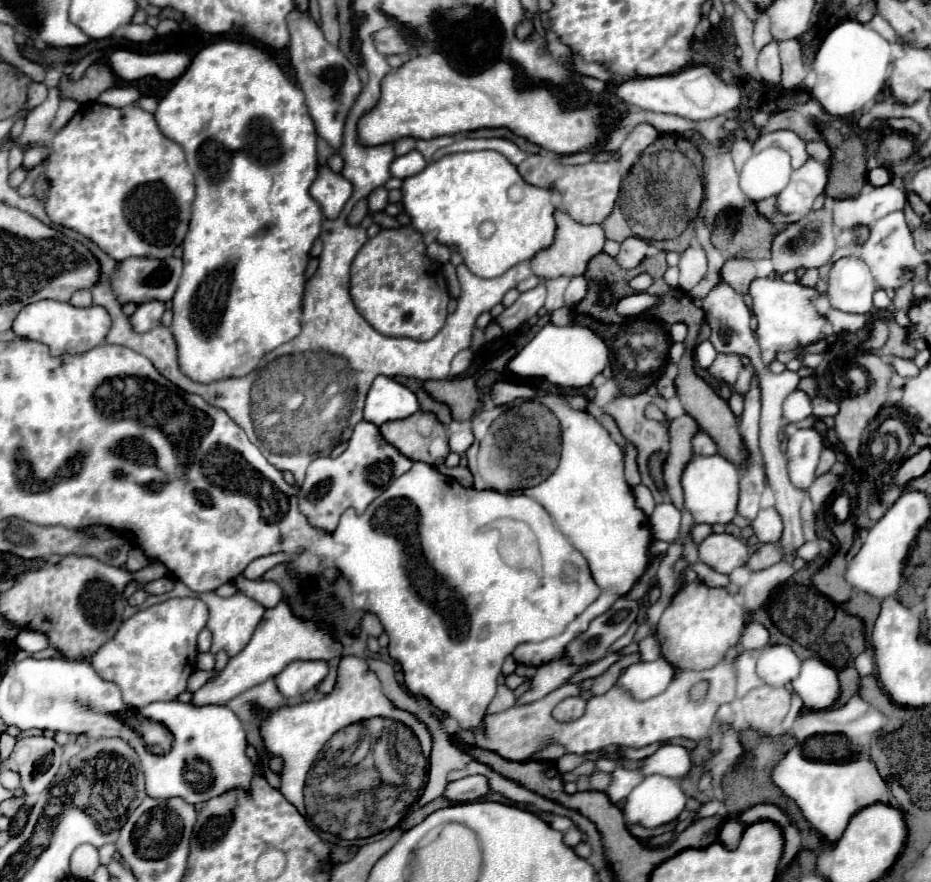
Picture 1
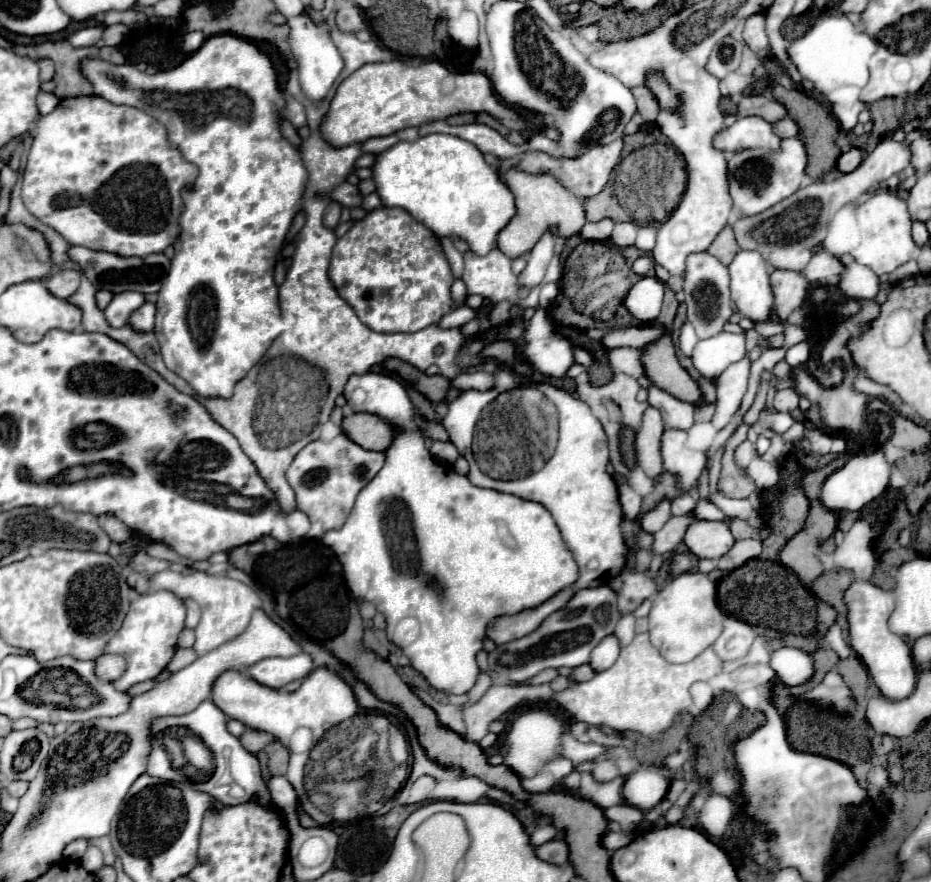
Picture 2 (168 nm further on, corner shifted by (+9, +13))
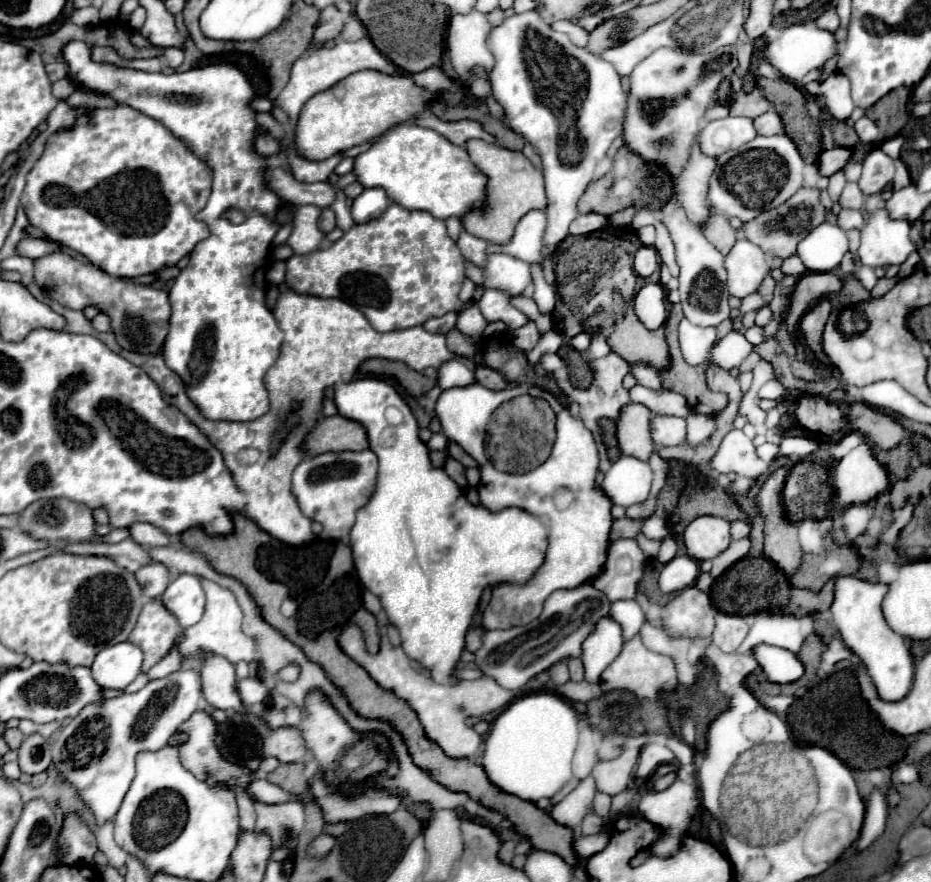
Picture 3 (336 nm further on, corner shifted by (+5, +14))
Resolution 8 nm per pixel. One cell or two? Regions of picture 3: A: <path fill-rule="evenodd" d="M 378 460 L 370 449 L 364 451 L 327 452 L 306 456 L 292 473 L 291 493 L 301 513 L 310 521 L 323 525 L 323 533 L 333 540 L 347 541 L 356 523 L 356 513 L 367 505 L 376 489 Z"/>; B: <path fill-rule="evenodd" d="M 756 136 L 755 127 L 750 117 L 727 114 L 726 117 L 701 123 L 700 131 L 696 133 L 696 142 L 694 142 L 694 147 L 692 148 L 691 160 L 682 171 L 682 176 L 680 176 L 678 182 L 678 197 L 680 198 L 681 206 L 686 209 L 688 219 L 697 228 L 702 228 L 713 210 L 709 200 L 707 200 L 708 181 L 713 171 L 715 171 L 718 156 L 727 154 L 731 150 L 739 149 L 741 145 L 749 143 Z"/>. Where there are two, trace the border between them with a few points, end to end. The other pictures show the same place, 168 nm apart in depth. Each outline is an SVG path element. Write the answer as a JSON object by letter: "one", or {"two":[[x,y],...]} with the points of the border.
{"A":"one","B":{"two":[[697,141],[698,148],[704,155],[713,156],[716,159]]}}

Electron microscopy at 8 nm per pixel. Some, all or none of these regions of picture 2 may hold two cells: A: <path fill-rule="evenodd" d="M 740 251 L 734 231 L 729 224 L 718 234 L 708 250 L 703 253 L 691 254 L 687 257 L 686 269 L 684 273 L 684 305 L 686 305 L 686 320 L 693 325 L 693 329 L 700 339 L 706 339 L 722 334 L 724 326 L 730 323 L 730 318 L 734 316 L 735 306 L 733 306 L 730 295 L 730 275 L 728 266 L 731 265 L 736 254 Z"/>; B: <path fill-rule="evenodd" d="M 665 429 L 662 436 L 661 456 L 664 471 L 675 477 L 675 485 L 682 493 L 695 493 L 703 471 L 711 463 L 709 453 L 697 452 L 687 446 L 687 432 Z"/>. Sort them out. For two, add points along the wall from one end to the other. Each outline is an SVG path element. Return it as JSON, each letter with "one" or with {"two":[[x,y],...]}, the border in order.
{"A":{"two":[[706,252],[714,255],[727,266]]},"B":"one"}

